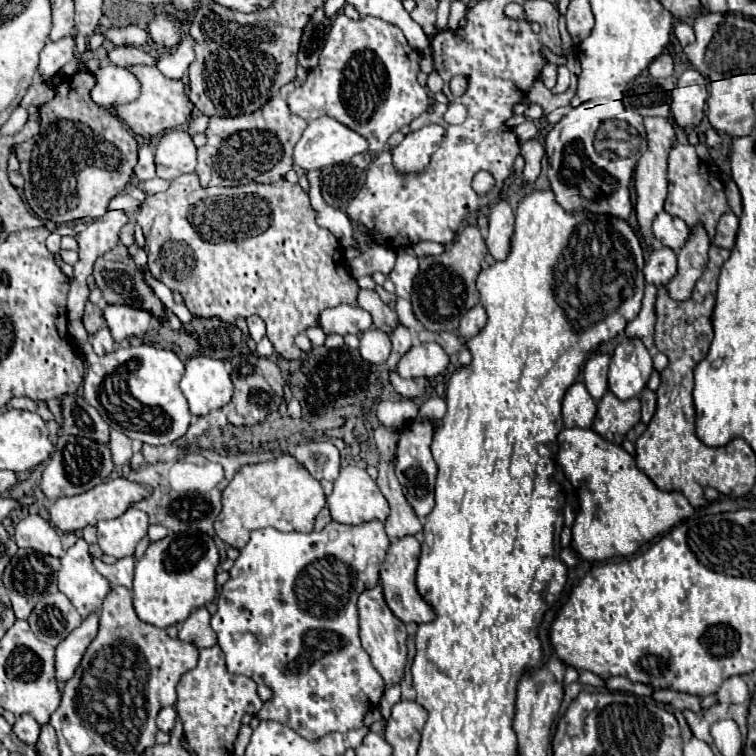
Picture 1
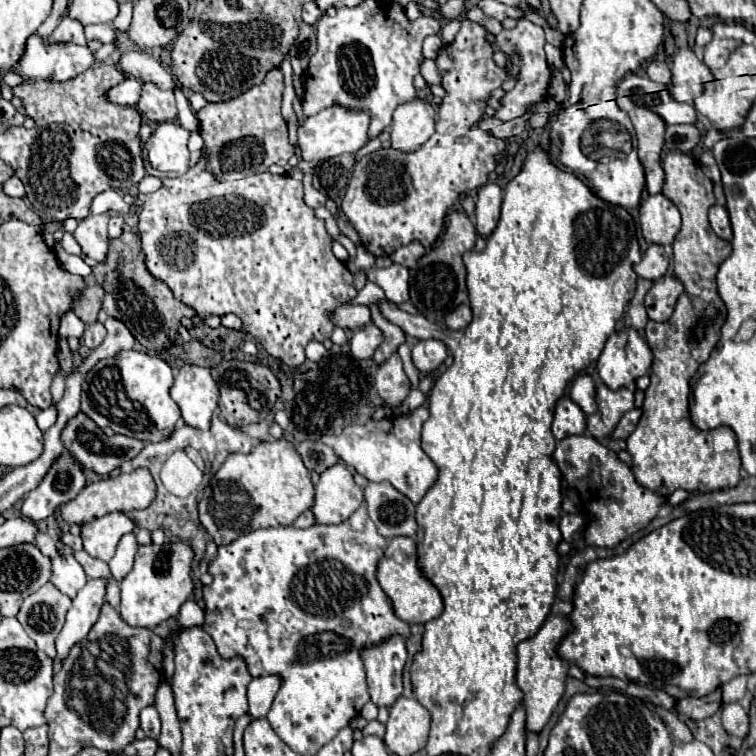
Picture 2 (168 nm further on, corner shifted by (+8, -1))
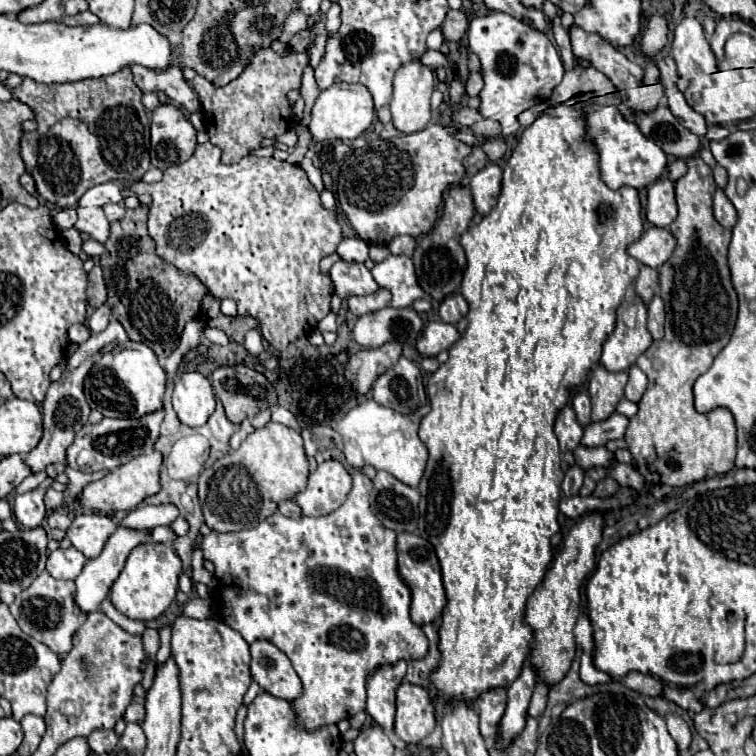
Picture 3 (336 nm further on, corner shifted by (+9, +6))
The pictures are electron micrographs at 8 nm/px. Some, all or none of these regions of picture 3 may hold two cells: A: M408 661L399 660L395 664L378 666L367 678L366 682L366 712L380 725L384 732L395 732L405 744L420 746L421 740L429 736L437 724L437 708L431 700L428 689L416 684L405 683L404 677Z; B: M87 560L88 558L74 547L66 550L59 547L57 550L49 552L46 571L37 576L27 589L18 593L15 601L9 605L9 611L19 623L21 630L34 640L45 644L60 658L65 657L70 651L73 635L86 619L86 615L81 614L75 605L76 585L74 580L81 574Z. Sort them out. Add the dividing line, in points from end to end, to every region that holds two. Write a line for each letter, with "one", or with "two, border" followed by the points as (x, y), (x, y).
A: two, border (403, 680), (395, 690), (393, 730)
B: two, border (45, 571), (48, 571), (58, 579), (73, 581)

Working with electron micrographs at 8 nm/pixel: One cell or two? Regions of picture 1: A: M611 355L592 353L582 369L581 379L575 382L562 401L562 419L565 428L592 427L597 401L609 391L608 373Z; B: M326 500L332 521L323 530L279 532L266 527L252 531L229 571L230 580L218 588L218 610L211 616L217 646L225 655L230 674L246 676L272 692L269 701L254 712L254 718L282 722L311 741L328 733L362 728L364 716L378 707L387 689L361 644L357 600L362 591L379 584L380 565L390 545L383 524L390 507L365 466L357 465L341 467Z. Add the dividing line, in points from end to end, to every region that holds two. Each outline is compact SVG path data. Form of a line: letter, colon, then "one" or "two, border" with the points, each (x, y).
A: two, border (580, 379), (583, 381), (589, 394), (596, 401)
B: two, border (332, 521), (349, 525), (359, 525), (374, 519), (383, 522)

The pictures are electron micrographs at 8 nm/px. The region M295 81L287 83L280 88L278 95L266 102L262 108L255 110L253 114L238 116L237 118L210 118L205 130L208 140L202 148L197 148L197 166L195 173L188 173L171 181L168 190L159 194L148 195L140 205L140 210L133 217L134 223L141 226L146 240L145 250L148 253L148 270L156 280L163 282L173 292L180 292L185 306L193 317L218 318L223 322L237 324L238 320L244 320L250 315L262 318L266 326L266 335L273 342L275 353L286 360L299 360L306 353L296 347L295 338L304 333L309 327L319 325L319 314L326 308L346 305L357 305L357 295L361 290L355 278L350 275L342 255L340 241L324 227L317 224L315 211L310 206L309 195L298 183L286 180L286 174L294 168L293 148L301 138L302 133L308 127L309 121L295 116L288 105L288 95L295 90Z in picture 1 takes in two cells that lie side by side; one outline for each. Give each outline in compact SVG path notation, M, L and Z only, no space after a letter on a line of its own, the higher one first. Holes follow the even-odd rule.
M292 81L282 86L278 95L253 114L237 118L210 118L205 130L208 142L197 148L195 173L202 187L238 187L251 182L273 184L294 168L293 148L309 124L309 121L290 111L288 95L296 85Z
M188 173L171 181L168 190L159 194L148 195L140 205L140 210L133 217L134 223L141 226L146 240L145 250L148 253L148 270L156 280L163 282L173 292L180 292L185 306L193 317L218 318L223 322L237 324L238 320L244 320L250 315L262 318L266 326L266 335L273 342L275 353L286 360L299 360L306 353L296 347L295 338L304 333L309 327L319 325L319 314L326 308L346 305L357 305L357 295L361 290L355 278L350 275L342 255L340 241L324 227L317 224L315 211L310 206L309 195L302 190L298 183L286 180L286 177L273 182L273 184L247 183L238 187L202 187L196 173Z

